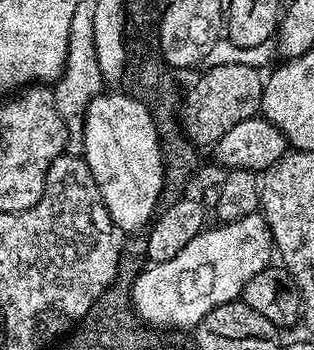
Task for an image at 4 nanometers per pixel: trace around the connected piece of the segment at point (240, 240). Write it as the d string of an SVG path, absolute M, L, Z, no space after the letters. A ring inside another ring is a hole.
M248 214L236 221L222 223L219 227L204 229L175 252L174 258L152 265L157 283L155 296L175 300L175 308L183 308L183 304L187 304L187 330L194 329L212 308L238 299L245 282L251 281L253 274L268 267L269 258L273 256L270 230L262 215ZM184 274L195 274L197 277L177 282L177 278Z

